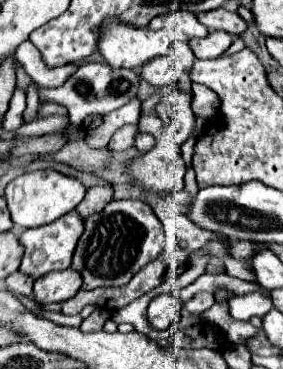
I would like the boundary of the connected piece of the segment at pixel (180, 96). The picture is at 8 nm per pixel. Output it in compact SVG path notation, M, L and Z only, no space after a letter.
M179 85L169 87L165 93L167 103L175 105L175 117L173 121L167 125L165 135L157 141L155 149L139 155L139 159L135 159L131 163L131 175L135 177L135 183L147 191L153 193L161 193L161 195L169 195L173 191L181 191L183 189L183 177L185 177L185 163L181 159L181 145L191 137L193 127L195 127L195 115L191 111L191 93L183 91Z

